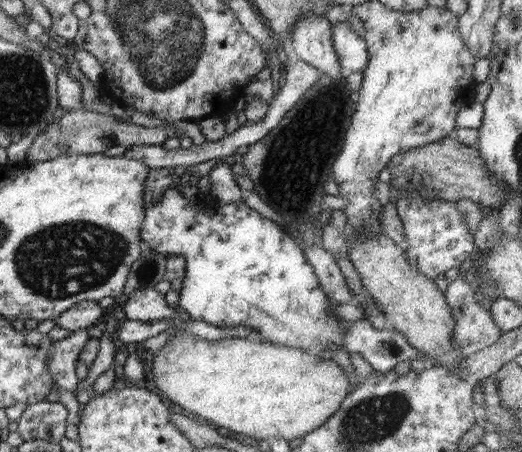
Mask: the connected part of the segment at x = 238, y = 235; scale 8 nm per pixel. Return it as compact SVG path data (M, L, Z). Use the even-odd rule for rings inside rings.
M171 187L144 214L140 229L144 246L186 259L177 305L188 319L219 328L250 327L258 341L295 347L323 358L330 358L327 350L334 344L342 345L346 321L334 316L301 245L245 202L219 205L213 199L213 203L197 207Z

